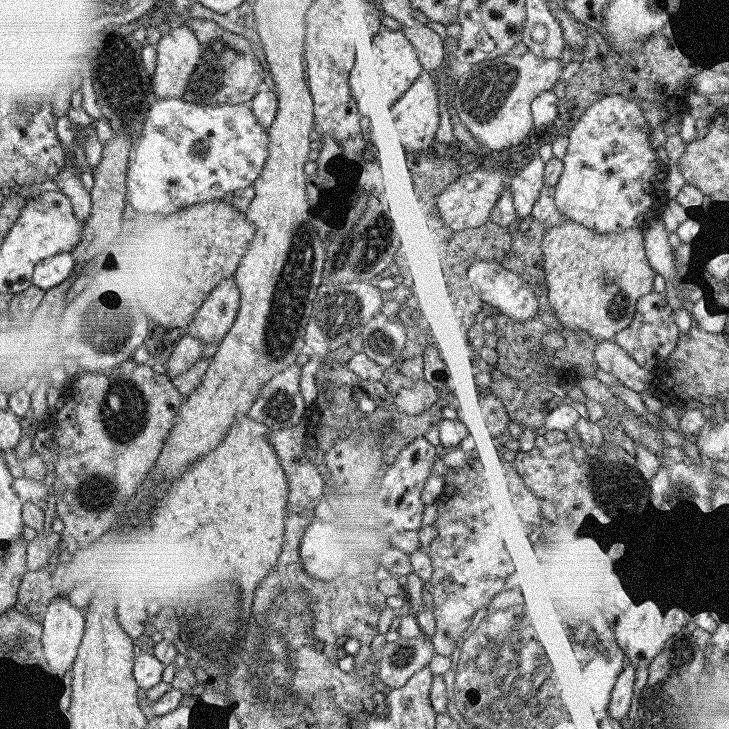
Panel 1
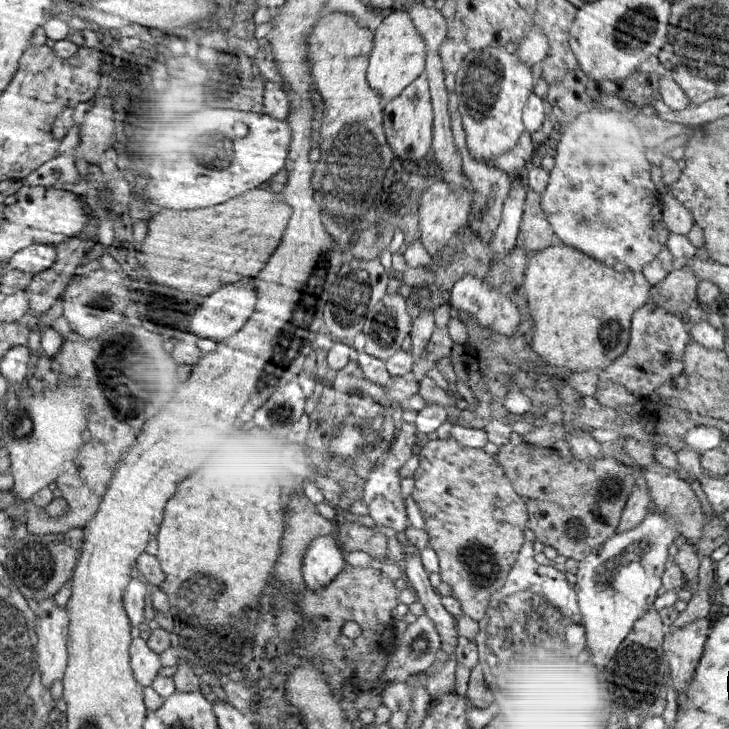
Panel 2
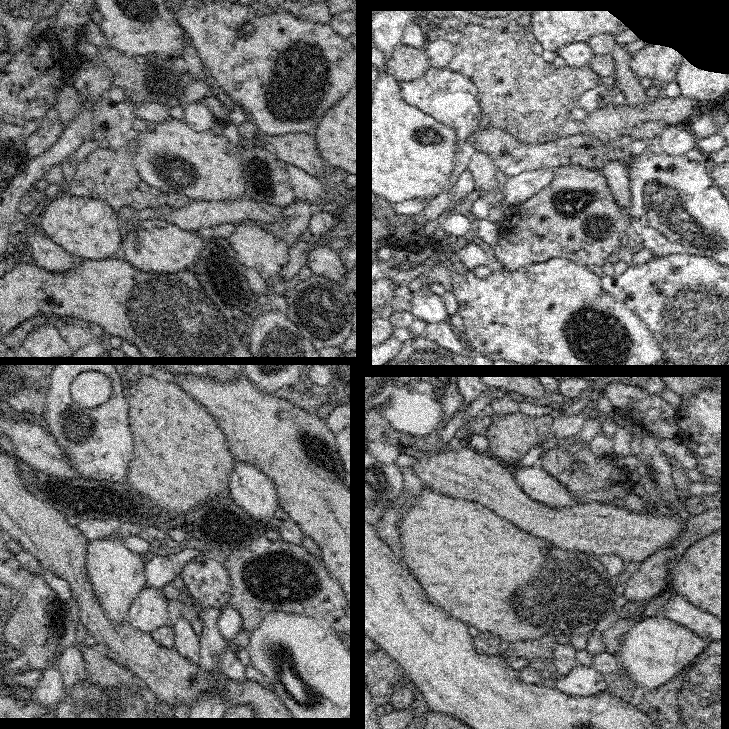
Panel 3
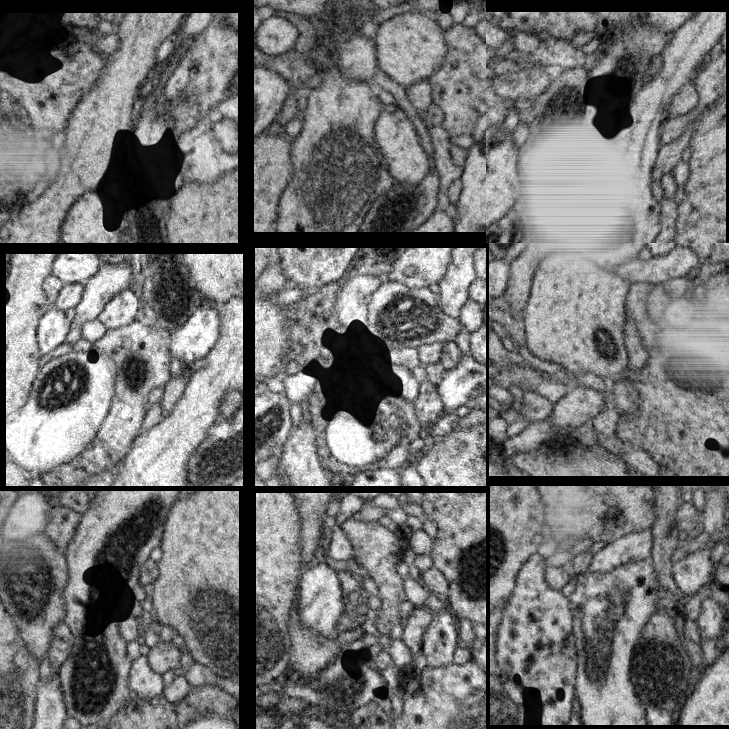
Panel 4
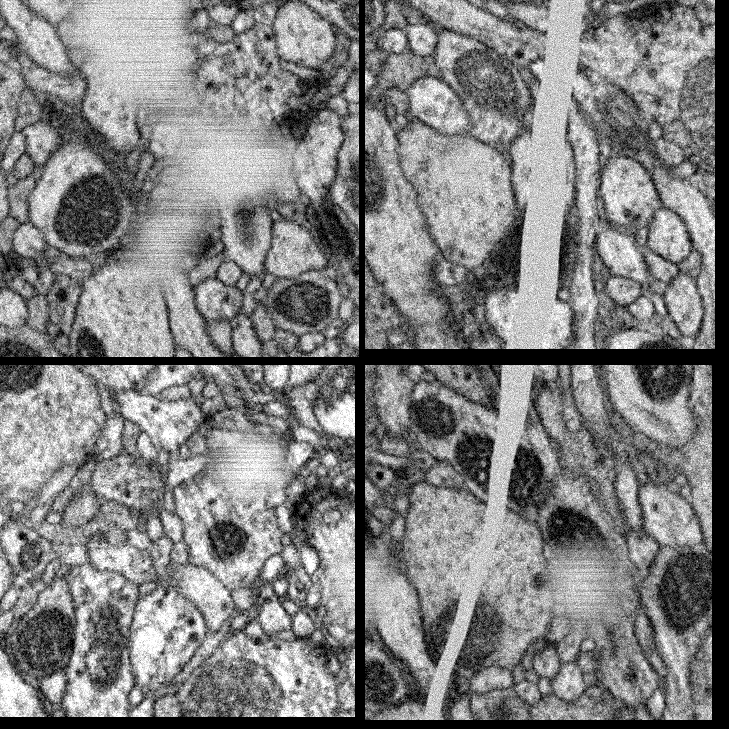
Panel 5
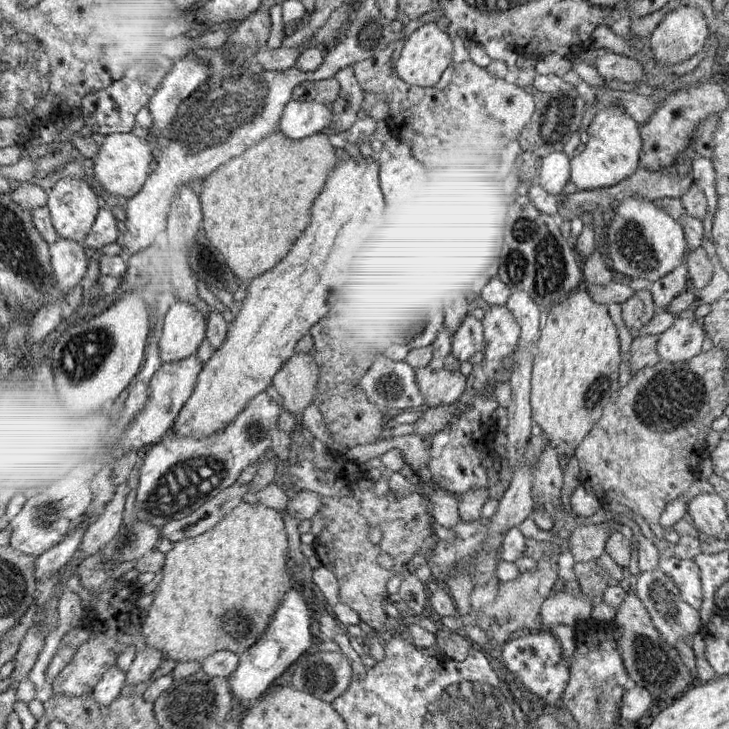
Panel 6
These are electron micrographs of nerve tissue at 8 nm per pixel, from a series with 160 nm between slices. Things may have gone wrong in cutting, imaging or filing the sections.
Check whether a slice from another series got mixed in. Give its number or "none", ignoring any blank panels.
none

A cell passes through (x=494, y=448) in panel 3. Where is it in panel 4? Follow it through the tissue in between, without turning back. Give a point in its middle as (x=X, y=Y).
(x=376, y=548)

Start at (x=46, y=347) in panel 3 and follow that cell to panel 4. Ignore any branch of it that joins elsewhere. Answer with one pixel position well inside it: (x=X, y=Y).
(x=277, y=37)

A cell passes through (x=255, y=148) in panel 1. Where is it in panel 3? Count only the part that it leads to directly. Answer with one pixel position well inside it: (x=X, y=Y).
(x=99, y=441)

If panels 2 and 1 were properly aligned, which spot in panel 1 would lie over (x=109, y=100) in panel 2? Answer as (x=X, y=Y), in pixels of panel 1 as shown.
(x=102, y=99)

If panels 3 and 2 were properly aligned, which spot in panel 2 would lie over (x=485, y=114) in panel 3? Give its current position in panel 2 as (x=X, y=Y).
(x=653, y=395)

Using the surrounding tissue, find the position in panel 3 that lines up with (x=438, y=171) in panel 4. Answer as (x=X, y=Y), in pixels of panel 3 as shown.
(x=201, y=235)

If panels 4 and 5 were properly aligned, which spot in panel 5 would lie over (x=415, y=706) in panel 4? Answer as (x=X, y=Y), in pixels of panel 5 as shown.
(x=305, y=691)

